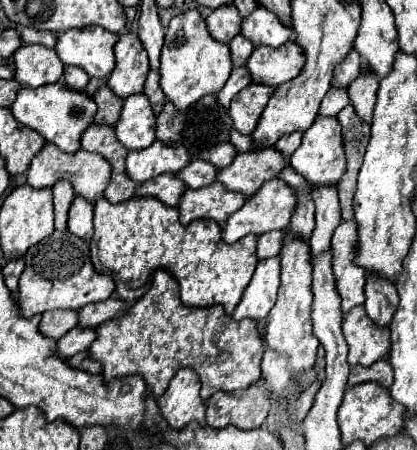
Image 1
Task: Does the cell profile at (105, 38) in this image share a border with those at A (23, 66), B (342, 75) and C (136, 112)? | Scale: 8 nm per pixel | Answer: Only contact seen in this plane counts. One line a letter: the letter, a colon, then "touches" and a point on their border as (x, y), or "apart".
A: touches (58, 57)
B: apart
C: apart

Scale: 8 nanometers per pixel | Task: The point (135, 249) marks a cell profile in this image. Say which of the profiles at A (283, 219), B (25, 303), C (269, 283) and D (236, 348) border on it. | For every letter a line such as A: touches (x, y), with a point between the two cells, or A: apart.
A: touches (237, 240)
B: touches (90, 255)
C: touches (245, 288)
D: touches (179, 293)

